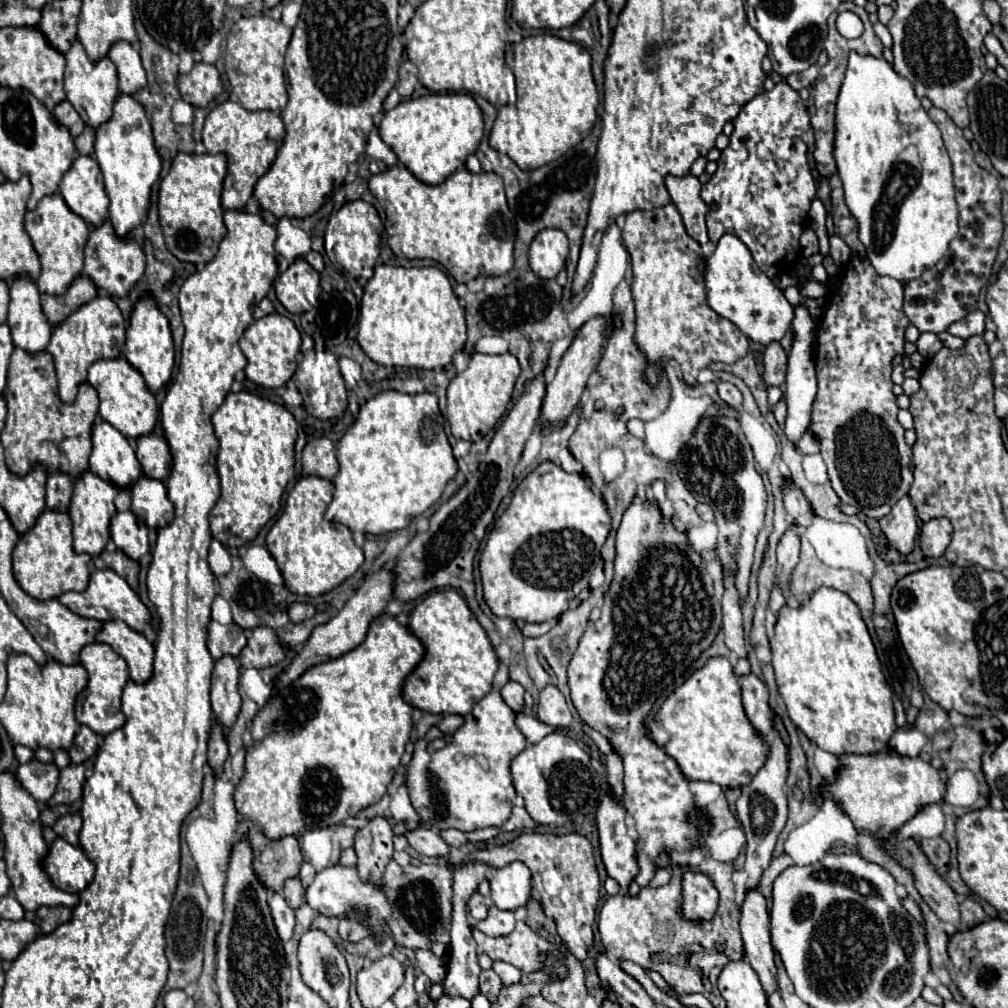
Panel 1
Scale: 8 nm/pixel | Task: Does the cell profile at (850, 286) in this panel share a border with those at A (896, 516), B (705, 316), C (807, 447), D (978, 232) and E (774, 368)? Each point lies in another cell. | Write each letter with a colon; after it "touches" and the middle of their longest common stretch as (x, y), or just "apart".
A: touches (892, 505)
B: apart
C: touches (815, 437)
D: touches (903, 304)
E: apart

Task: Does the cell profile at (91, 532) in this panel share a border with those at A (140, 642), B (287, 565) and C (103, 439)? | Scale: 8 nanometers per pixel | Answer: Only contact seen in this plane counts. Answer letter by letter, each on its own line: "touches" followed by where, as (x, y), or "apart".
A: apart
B: apart
C: touches (103, 478)

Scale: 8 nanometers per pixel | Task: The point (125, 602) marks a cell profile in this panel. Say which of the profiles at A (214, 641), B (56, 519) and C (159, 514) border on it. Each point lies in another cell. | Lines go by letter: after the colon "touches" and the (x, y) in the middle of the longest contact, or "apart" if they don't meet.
A: apart
B: touches (75, 590)
C: apart

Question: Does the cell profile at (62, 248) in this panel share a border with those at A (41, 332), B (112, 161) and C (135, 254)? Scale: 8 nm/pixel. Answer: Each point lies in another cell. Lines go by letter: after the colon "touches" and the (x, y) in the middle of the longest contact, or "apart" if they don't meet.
A: touches (37, 287)
B: apart
C: touches (83, 250)

